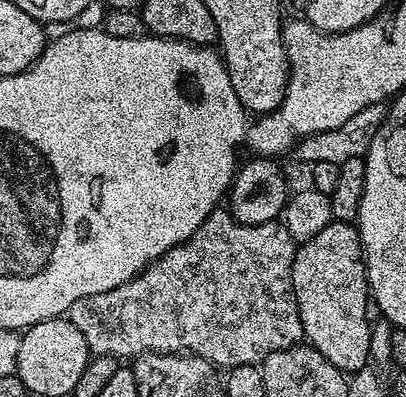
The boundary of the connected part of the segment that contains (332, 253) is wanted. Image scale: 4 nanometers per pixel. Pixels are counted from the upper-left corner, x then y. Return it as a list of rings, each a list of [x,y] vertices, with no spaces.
[[[332,220],[311,240],[298,245],[291,280],[308,345],[314,346],[339,371],[363,369],[370,361],[371,318],[365,315],[365,309],[371,306],[371,295],[365,279],[361,233],[356,225]]]

